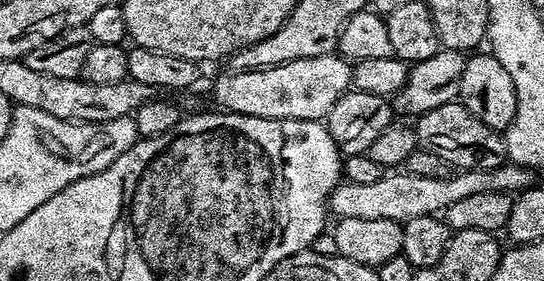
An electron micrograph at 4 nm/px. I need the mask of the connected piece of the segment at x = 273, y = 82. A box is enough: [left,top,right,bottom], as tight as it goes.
[215,53,352,120]

